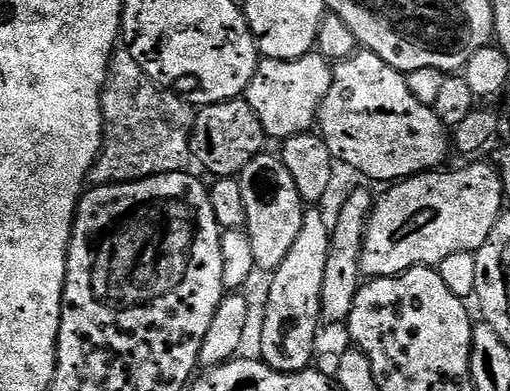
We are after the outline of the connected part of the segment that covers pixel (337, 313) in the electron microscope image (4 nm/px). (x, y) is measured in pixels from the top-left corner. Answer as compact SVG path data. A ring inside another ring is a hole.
M360 185L353 193L349 193L349 201L341 208L337 217L337 225L331 228L331 252L325 265L323 284L321 285L321 309L326 322L346 324L349 313L353 309L355 294L361 286L359 258L363 252L363 232L367 230L367 218L371 216L373 195Z

